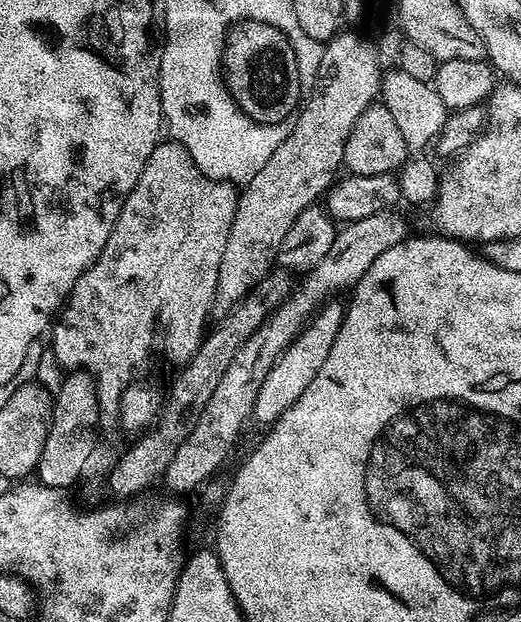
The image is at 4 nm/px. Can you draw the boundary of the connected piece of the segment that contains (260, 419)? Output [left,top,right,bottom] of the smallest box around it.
[252,302,345,426]

